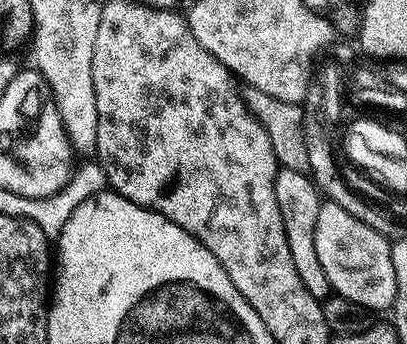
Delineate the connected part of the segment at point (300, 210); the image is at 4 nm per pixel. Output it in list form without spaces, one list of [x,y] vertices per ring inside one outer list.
[[[281,168],[275,176],[275,200],[279,200],[279,216],[283,216],[287,248],[291,248],[291,260],[295,264],[295,272],[299,272],[299,280],[303,280],[303,288],[319,300],[330,297],[327,272],[323,272],[323,264],[319,264],[319,256],[315,252],[315,220],[319,220],[319,208],[323,201],[321,191],[308,173]]]

